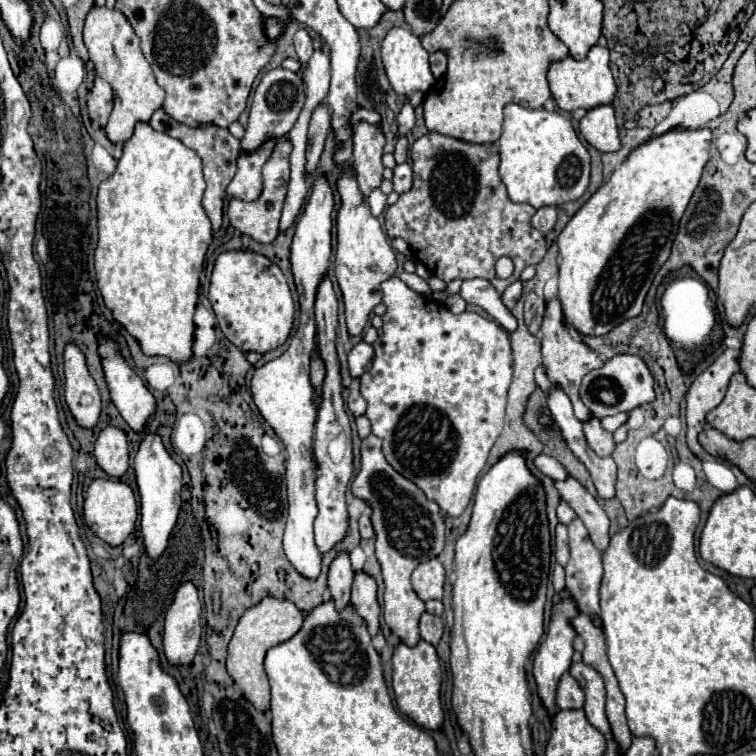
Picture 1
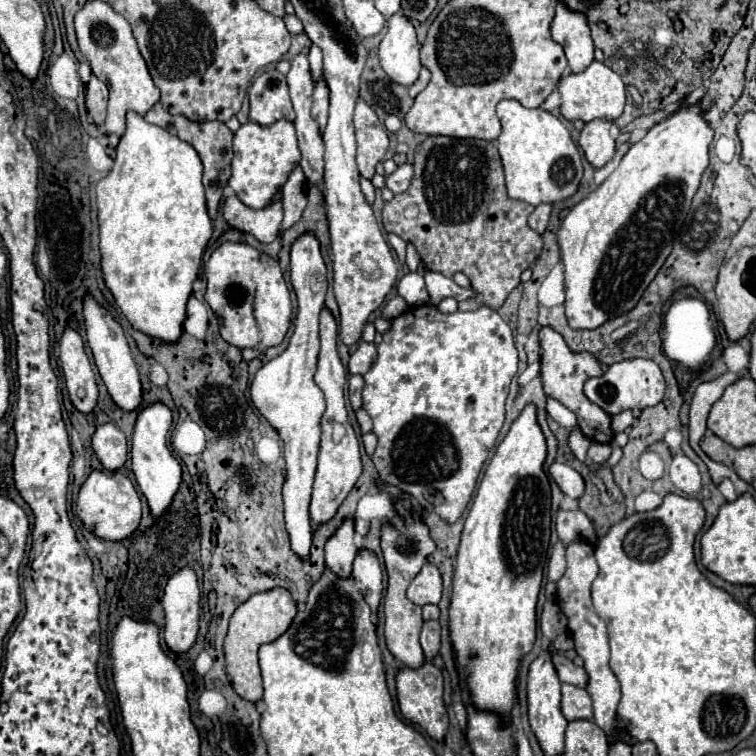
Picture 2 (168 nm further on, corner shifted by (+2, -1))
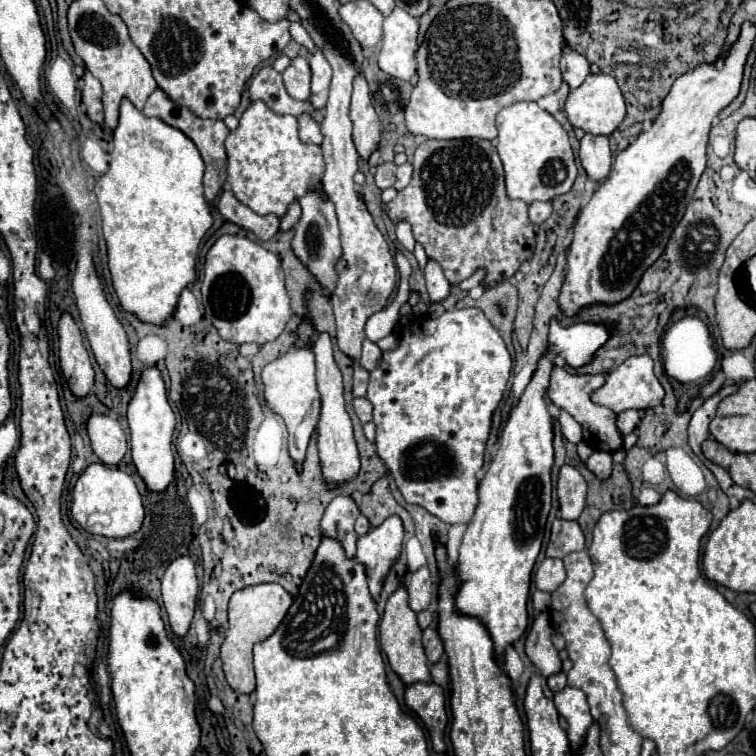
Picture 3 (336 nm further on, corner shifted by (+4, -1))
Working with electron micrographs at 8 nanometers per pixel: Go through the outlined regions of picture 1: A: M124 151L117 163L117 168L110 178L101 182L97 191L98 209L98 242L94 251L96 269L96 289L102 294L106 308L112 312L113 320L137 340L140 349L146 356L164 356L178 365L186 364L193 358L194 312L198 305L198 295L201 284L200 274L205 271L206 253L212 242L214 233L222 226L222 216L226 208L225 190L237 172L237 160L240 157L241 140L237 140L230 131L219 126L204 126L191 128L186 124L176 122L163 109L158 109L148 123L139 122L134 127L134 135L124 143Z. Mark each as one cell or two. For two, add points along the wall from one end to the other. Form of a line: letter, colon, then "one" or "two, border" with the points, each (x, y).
A: two, border (146, 123), (179, 139), (200, 159), (205, 182), (200, 203), (214, 232)

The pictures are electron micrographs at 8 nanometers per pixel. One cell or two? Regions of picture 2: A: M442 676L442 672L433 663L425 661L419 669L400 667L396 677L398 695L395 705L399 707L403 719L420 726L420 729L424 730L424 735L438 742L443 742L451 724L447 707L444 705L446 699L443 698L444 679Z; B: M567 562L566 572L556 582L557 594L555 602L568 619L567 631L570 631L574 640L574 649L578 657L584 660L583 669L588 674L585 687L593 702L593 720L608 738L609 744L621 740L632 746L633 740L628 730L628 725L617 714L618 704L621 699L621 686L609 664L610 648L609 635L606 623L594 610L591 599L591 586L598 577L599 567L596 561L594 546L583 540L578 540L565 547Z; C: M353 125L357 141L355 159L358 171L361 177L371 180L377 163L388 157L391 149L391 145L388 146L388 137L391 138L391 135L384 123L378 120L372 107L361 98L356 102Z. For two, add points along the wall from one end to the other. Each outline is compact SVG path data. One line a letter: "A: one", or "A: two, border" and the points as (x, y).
A: one
B: one
C: one

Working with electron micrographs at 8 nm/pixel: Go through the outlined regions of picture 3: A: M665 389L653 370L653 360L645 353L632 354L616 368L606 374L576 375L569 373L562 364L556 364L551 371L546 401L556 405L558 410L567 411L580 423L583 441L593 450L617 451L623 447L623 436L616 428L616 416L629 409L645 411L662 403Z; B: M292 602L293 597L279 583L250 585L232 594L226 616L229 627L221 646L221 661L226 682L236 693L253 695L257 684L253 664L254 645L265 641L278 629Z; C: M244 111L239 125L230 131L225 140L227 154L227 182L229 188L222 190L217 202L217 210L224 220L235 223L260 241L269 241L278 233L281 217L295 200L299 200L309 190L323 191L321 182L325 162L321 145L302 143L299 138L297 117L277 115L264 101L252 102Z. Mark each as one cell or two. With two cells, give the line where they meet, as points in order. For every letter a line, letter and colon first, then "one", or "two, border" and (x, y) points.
A: two, border (606, 374), (604, 382), (589, 396), (593, 402), (617, 413)
B: one
C: two, border (229, 187), (242, 203), (249, 206), (255, 212), (259, 214), (272, 213), (280, 218)

